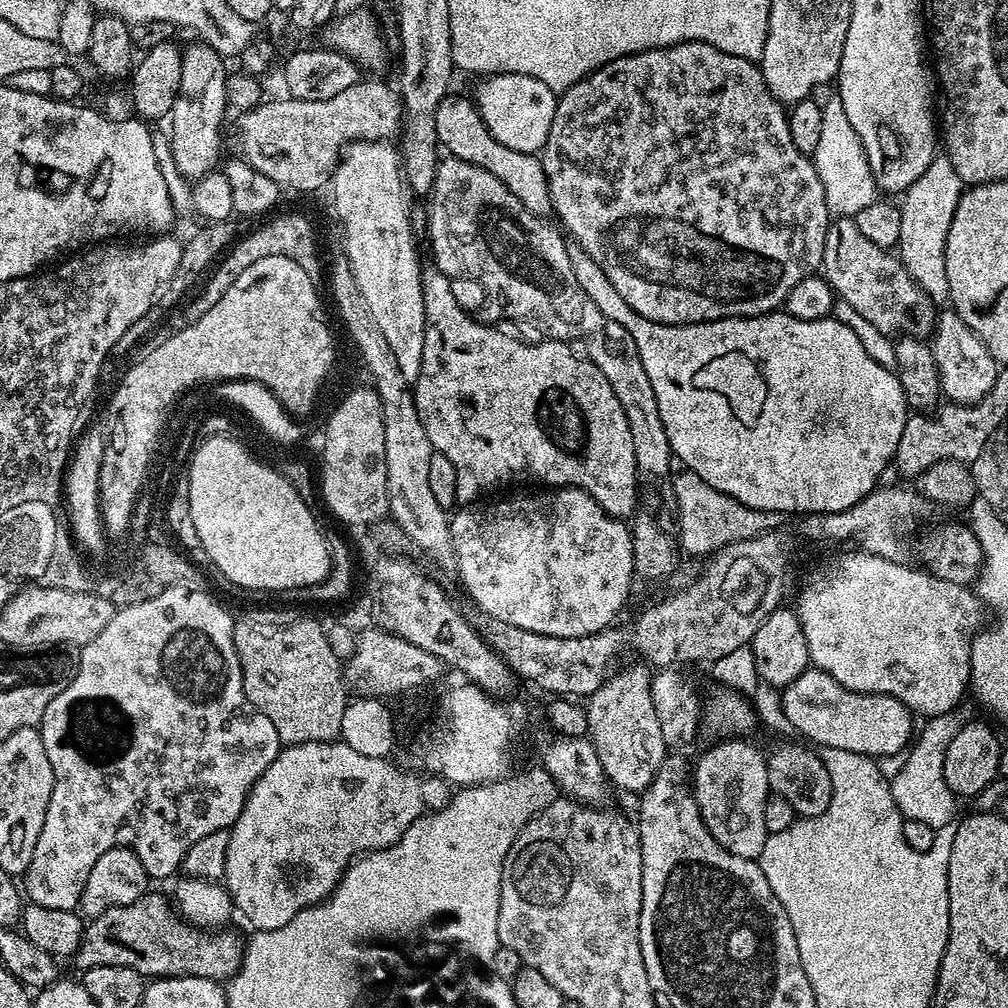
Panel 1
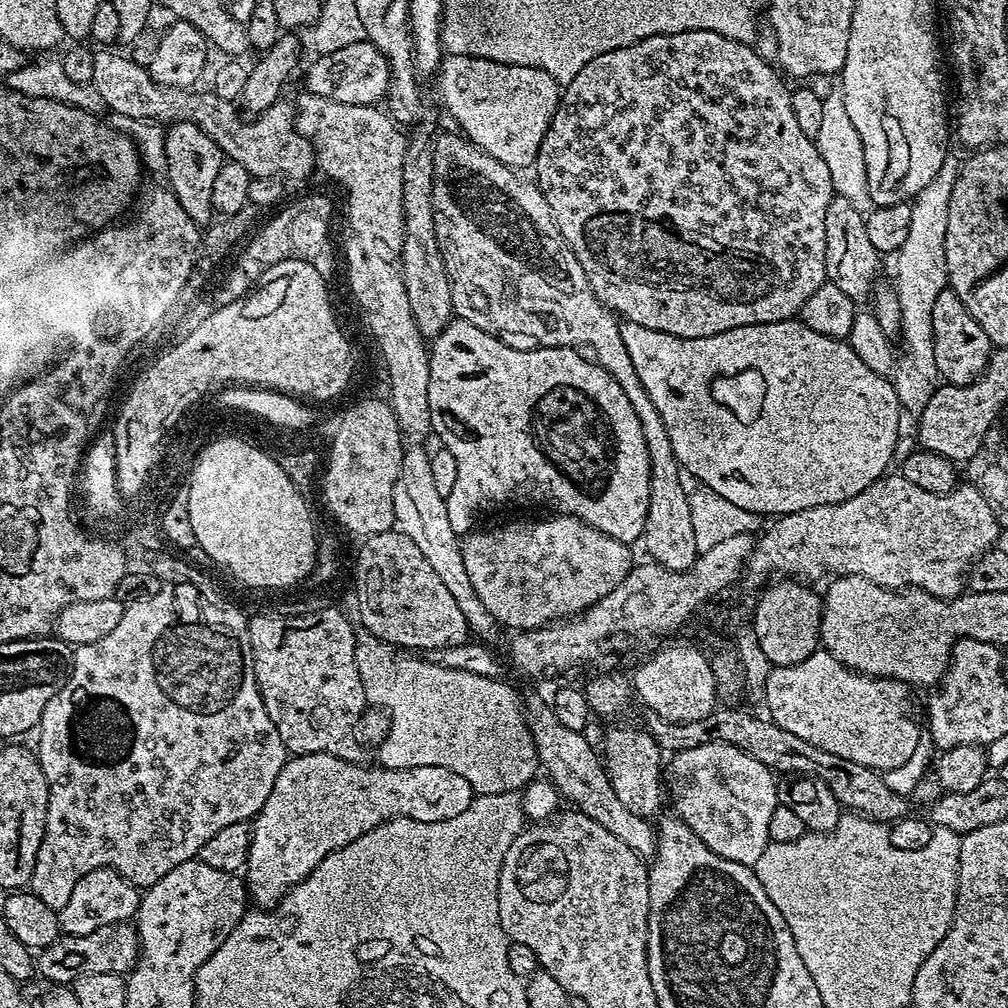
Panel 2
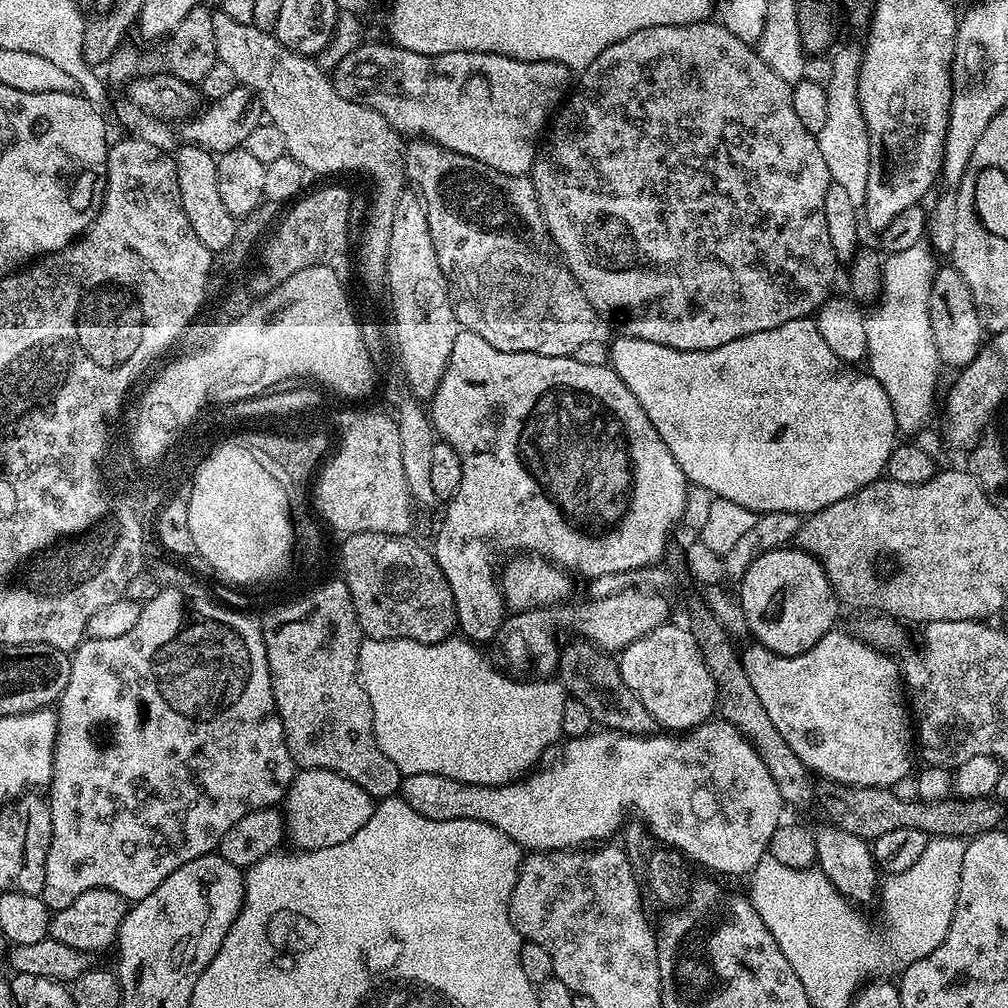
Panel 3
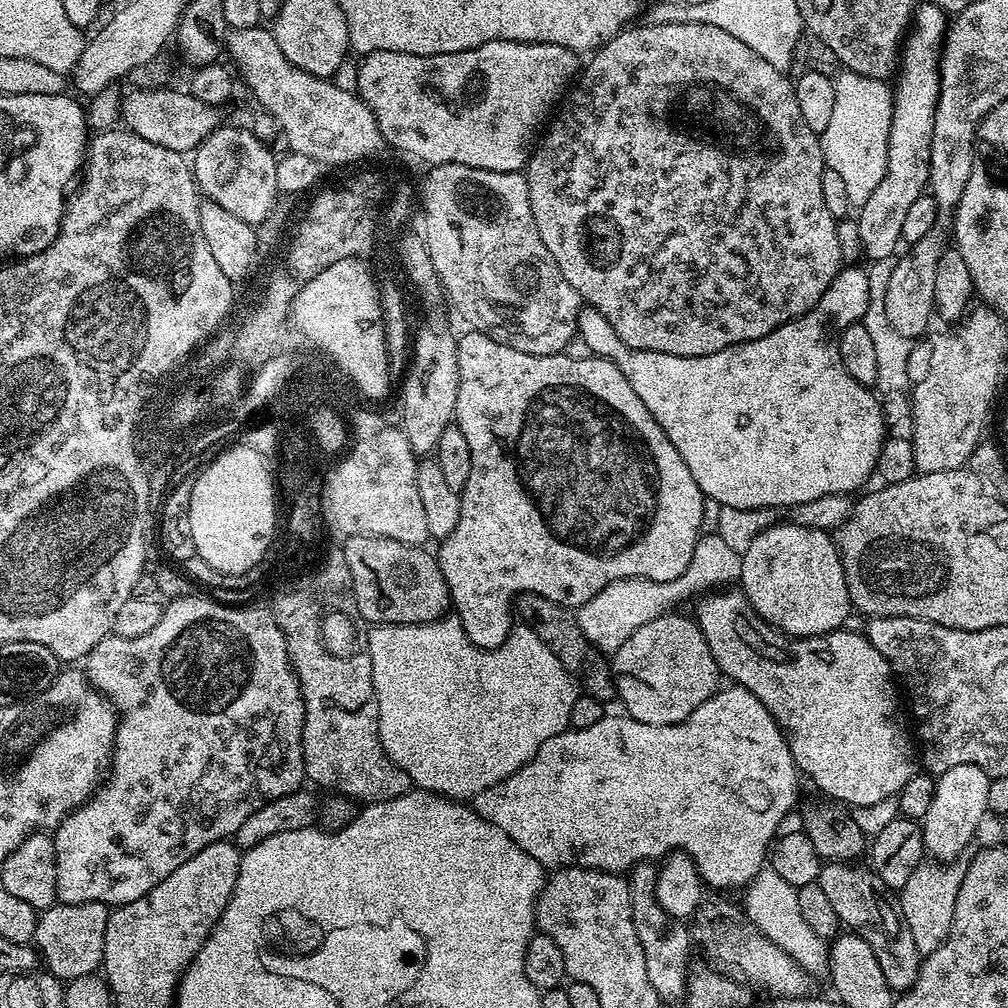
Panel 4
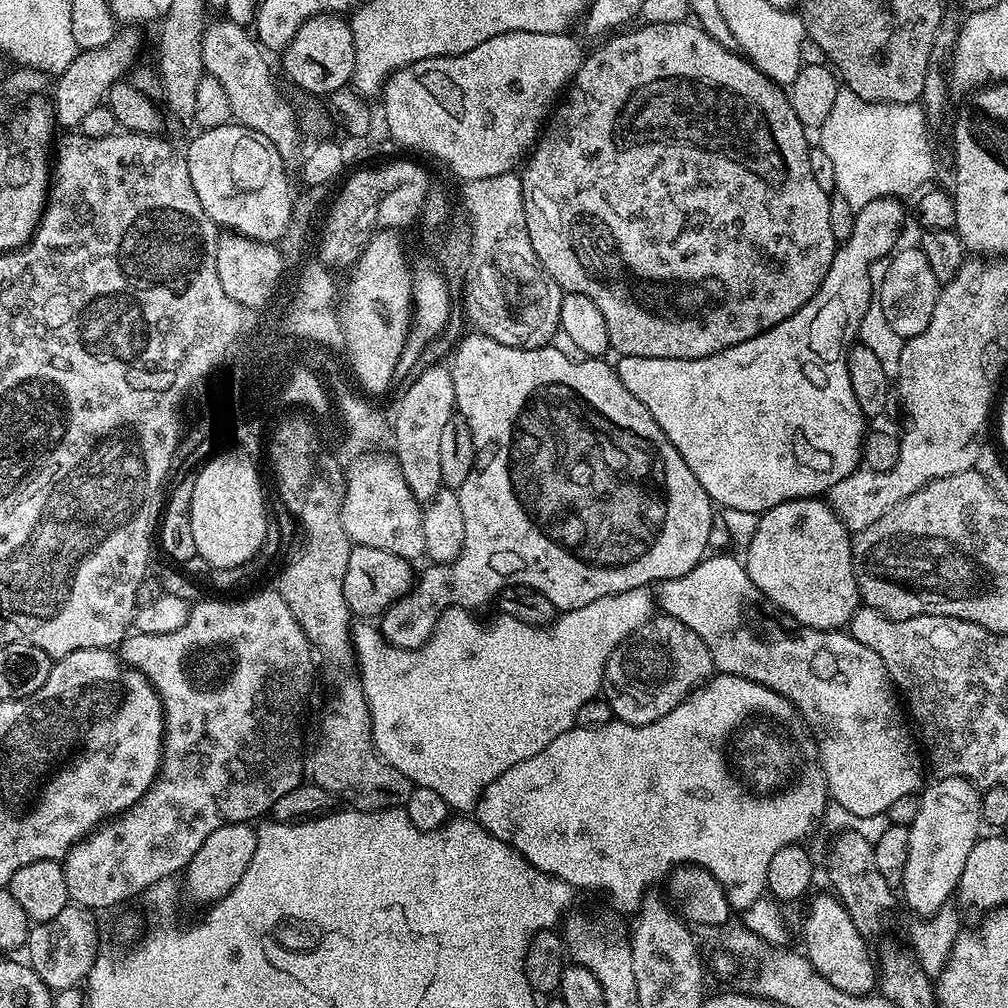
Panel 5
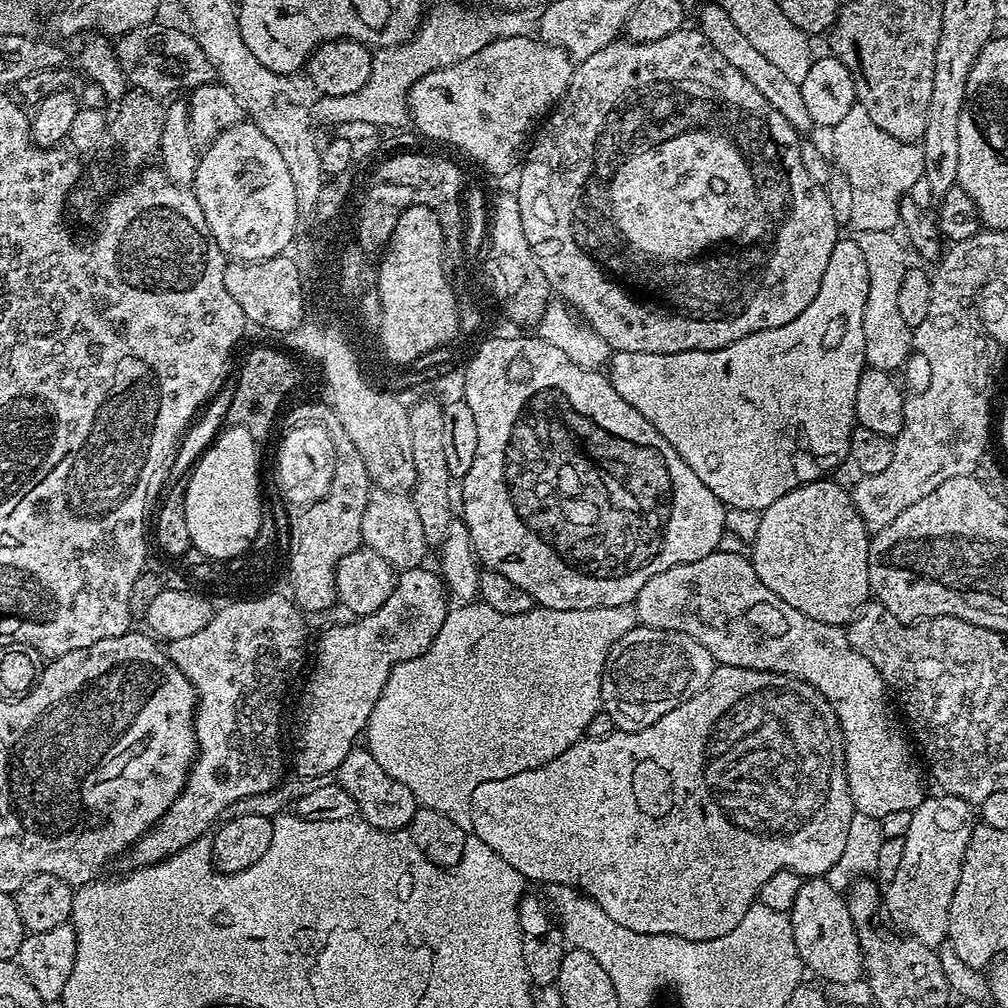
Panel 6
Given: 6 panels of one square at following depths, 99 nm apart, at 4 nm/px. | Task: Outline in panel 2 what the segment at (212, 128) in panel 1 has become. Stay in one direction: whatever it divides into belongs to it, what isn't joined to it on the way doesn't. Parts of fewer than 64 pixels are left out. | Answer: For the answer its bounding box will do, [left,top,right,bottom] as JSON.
[164,119,226,225]

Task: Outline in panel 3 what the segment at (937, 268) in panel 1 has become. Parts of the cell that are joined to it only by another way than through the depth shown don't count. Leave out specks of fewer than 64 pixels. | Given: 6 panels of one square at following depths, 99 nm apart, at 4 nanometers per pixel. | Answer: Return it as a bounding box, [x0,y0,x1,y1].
[866,242,942,438]

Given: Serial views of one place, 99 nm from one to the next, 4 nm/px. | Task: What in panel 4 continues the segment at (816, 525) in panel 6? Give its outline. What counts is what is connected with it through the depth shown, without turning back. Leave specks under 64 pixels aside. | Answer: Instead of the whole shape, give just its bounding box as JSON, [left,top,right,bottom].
[738,522,853,638]

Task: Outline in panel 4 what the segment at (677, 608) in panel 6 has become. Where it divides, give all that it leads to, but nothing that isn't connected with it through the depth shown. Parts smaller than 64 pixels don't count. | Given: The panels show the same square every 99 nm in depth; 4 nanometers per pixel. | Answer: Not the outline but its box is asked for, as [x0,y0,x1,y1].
[694,590,910,808]

